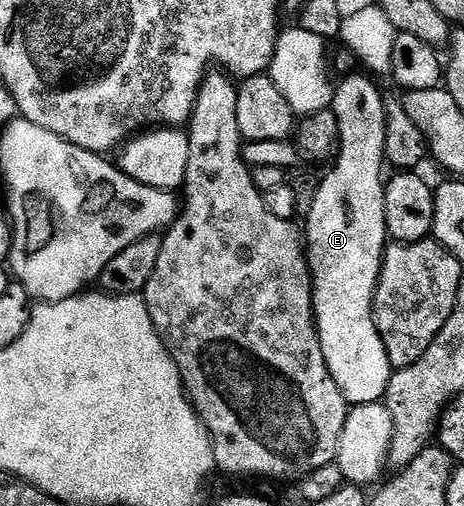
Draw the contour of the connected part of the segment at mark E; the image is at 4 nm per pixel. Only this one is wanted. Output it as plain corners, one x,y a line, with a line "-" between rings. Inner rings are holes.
354,75
337,81
334,89
332,111
338,124
334,172
321,177
316,202
304,220
314,285
314,323
318,325
324,362
328,362
332,378
350,406
379,403
392,375
388,350
384,350
374,321
374,291
388,243
382,176
386,159
386,100
369,75

